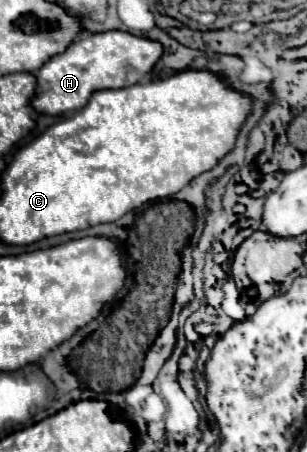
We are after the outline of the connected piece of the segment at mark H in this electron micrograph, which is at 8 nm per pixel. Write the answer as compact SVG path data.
M113 30L99 34L81 34L65 52L49 58L37 72L33 72L37 88L31 98L31 108L39 114L43 112L49 116L81 110L89 102L89 96L97 90L127 88L143 82L161 54L163 48L159 42L137 38L129 32Z

